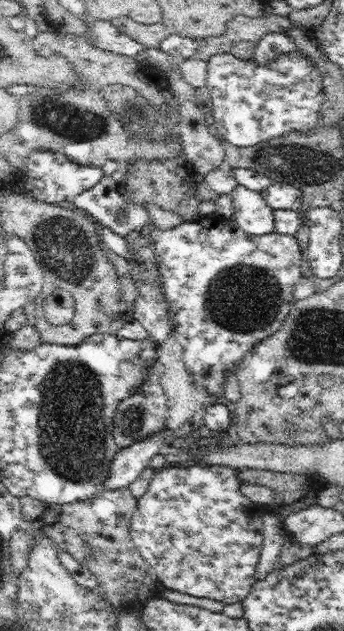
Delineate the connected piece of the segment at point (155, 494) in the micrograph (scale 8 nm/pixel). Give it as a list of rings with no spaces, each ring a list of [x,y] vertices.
[[[199,462],[193,463],[175,463],[166,465],[157,470],[150,480],[148,489],[137,499],[137,508],[132,514],[130,524],[131,540],[141,554],[141,557],[148,563],[148,565],[156,572],[158,579],[165,589],[177,590],[178,592],[185,592],[191,596],[198,598],[209,598],[217,600],[226,604],[243,603],[245,598],[248,598],[249,592],[256,582],[257,566],[262,552],[262,544],[264,539],[264,525],[262,524],[263,512],[259,507],[259,503],[247,498],[241,489],[239,489],[238,476],[236,469],[230,466],[202,464]]]

